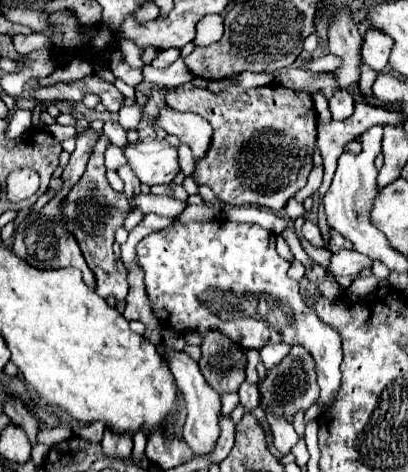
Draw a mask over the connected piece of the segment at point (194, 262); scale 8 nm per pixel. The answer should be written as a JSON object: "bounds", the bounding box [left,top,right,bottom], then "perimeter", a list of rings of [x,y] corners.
{"bounds":[136,220,342,408],"perimeter":[[[212,220],[212,222],[204,222],[204,224],[172,222],[168,228],[156,232],[156,234],[150,234],[150,236],[140,240],[140,244],[136,246],[136,264],[144,270],[144,286],[146,286],[146,294],[148,294],[150,308],[152,308],[154,316],[160,322],[172,326],[174,330],[192,330],[192,332],[218,330],[220,334],[228,336],[232,342],[236,342],[244,350],[262,350],[268,342],[286,342],[286,344],[300,344],[300,346],[304,346],[310,352],[310,356],[314,358],[314,362],[316,362],[316,374],[318,374],[318,386],[320,386],[318,406],[326,408],[328,404],[332,404],[332,396],[336,396],[336,388],[340,388],[340,356],[342,356],[340,336],[338,336],[338,332],[332,332],[332,328],[328,328],[326,324],[320,324],[316,314],[308,306],[304,306],[304,302],[300,300],[300,284],[286,276],[286,272],[290,268],[290,262],[278,256],[274,244],[276,244],[274,234],[264,230],[258,224],[238,224],[238,222],[230,222],[230,220]]]}

